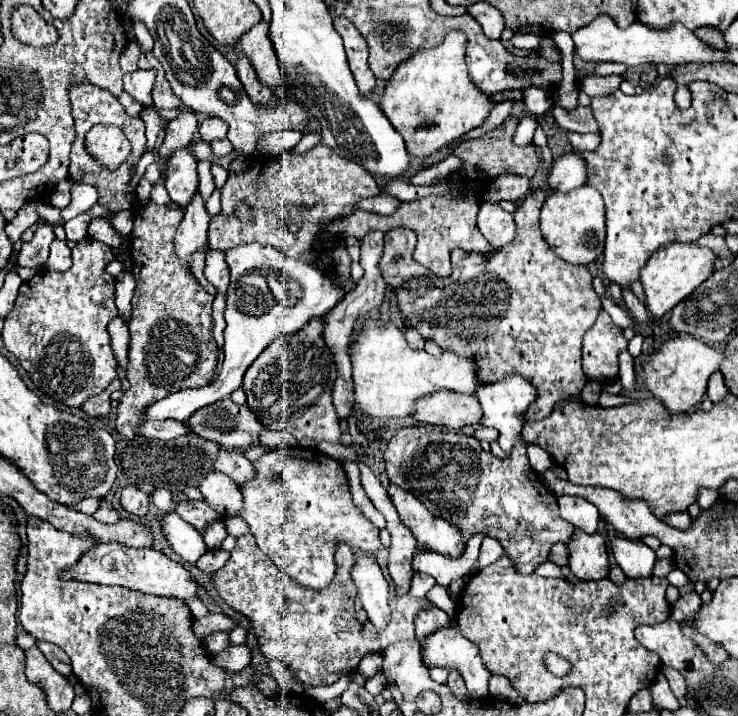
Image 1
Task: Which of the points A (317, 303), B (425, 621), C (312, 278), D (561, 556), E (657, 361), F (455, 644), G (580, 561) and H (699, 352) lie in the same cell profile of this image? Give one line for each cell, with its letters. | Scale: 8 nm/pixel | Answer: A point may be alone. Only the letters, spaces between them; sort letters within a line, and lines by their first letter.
A C
B
D
E H
F
G

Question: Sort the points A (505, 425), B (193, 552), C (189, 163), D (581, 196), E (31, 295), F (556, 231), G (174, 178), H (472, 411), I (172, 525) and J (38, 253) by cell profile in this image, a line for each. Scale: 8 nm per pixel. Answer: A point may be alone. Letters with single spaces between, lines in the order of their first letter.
A
B I
C G
D F
E
H
J

